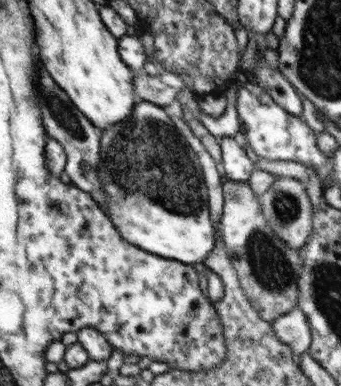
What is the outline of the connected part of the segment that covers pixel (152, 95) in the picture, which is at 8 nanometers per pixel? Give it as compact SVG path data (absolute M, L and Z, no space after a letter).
M144 70L136 71L134 78L134 91L141 101L153 104L173 105L177 100L177 93L188 88L181 76L172 71L161 71L159 75L150 75Z

